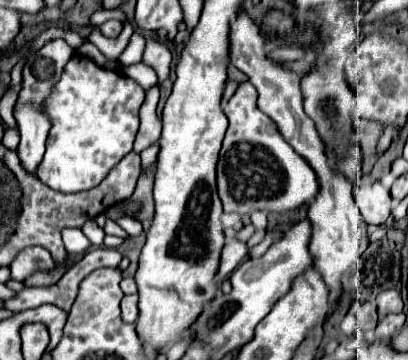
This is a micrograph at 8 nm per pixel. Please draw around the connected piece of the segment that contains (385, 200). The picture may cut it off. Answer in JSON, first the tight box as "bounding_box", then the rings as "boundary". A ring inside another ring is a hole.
{"bounding_box":[355,183,391,225],"boundary":[[[373,183],[355,191],[355,205],[367,225],[383,225],[391,215],[391,197],[381,183]]]}

